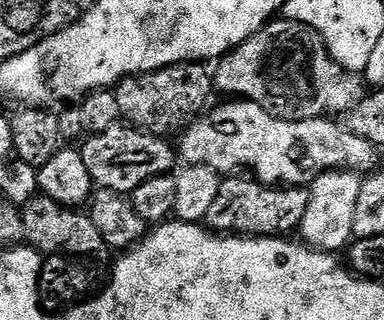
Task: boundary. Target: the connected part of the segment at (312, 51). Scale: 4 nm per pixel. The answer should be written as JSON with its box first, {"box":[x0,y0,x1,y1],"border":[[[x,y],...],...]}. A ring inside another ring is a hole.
{"box":[215,20,367,122],"border":[[[270,20],[258,34],[253,34],[243,44],[229,51],[215,66],[215,90],[221,96],[233,100],[244,100],[259,104],[263,112],[279,120],[302,122],[312,118],[344,115],[360,98],[365,97],[367,86],[358,75],[345,70],[329,55],[329,49],[320,34],[316,34],[307,24],[288,20]]]}

